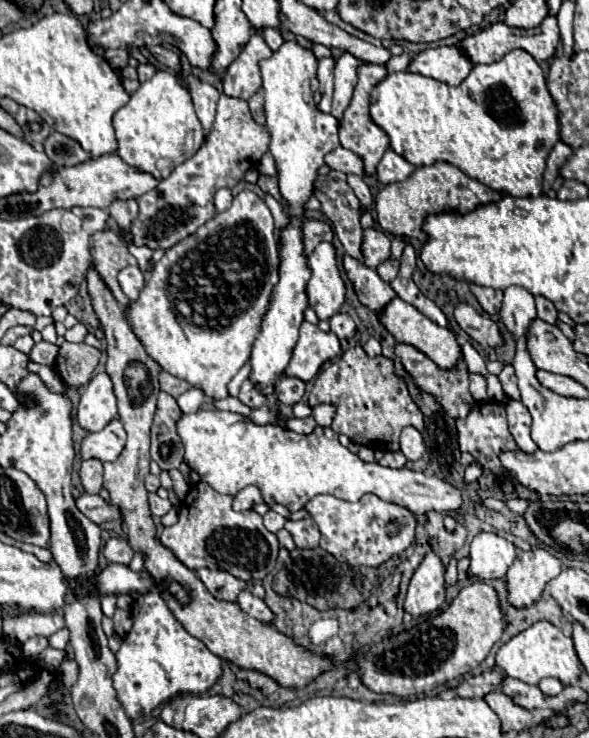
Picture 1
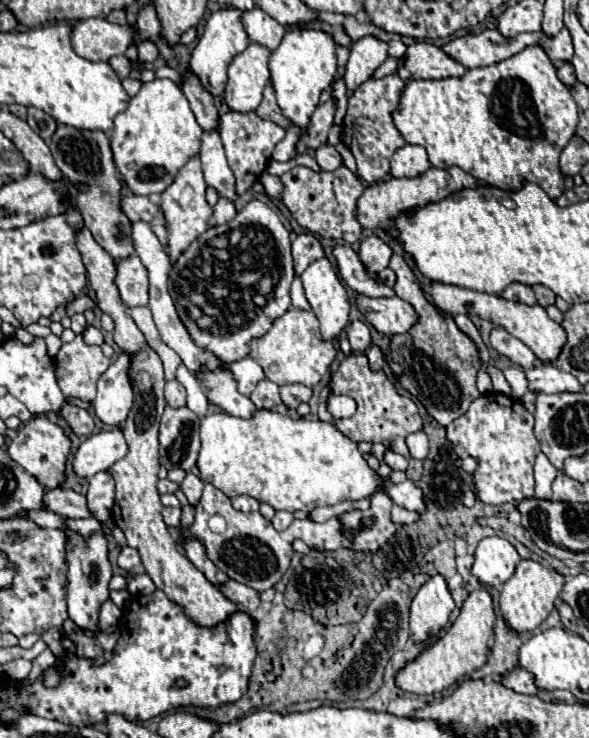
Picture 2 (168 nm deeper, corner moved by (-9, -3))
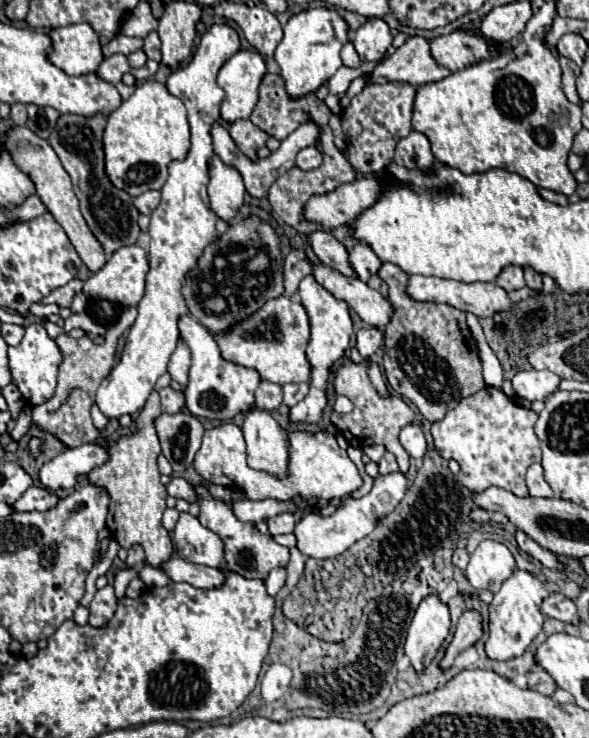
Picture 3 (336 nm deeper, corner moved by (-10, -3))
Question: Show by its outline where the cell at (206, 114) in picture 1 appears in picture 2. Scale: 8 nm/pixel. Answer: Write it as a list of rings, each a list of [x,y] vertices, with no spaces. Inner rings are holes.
[[[209,131],[209,133],[201,135],[199,159],[203,163],[205,183],[209,187],[213,187],[219,193],[219,197],[235,201],[239,195],[235,191],[233,171],[227,165],[225,149],[223,149],[223,143],[221,143],[221,137],[217,131]]]

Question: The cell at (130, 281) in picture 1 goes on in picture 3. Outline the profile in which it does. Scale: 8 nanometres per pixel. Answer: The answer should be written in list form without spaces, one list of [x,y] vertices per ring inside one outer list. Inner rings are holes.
[[[138,245],[122,247],[108,259],[108,263],[98,273],[94,273],[84,283],[84,295],[88,297],[88,301],[112,301],[112,303],[118,303],[122,307],[126,307],[126,305],[136,307],[140,303],[140,299],[144,297],[146,275],[148,275],[146,251]]]

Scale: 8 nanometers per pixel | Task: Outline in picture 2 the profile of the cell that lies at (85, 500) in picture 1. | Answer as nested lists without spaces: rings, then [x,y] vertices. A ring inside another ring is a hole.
[[[63,487],[45,491],[43,509],[53,511],[53,513],[63,515],[63,517],[73,517],[73,519],[91,517],[85,497],[81,493],[75,493],[73,489],[63,489]]]

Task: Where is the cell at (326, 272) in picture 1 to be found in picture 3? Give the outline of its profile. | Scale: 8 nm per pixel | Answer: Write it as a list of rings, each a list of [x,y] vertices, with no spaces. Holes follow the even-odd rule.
[[[308,275],[300,281],[300,289],[298,289],[300,297],[302,297],[302,305],[308,311],[310,317],[310,327],[312,327],[312,335],[310,335],[310,343],[306,349],[306,357],[312,365],[312,379],[310,379],[310,393],[290,409],[290,421],[292,423],[316,423],[322,417],[322,409],[326,405],[326,385],[328,385],[328,375],[330,375],[330,367],[334,365],[334,361],[338,361],[344,351],[348,349],[348,341],[352,335],[352,319],[348,313],[348,303],[336,299],[324,285],[320,285],[314,275]]]

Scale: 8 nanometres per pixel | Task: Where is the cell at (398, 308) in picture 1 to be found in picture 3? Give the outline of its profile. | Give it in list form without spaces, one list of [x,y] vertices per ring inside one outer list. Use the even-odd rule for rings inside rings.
[[[314,265],[314,277],[334,297],[346,301],[360,315],[360,319],[366,325],[384,329],[390,323],[390,319],[394,315],[394,307],[392,307],[390,299],[382,297],[376,289],[370,289],[360,279],[344,277],[326,265]]]

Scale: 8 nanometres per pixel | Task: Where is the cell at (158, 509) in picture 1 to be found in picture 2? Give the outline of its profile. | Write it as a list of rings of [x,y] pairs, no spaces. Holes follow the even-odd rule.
[[[171,507],[163,509],[163,521],[167,527],[179,527],[179,519],[181,519],[181,509],[171,509]]]

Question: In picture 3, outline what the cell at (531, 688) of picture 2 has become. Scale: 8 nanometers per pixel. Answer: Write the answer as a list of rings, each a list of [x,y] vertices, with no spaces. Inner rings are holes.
[[[534,665],[526,677],[528,677],[528,687],[542,695],[552,695],[556,689],[554,679],[550,679],[550,675],[546,675],[546,671],[542,671],[542,667],[538,665]]]

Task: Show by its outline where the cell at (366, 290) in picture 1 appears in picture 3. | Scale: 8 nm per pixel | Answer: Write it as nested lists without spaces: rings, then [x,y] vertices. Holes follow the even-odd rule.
[[[314,231],[314,235],[308,235],[308,241],[310,241],[316,257],[324,265],[340,271],[344,277],[356,277],[354,269],[348,261],[346,247],[338,239],[334,239],[328,231]]]

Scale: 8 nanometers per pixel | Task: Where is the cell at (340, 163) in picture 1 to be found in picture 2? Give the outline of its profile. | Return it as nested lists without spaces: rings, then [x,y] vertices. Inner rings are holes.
[[[323,145],[323,147],[319,147],[313,157],[315,157],[317,165],[319,165],[323,171],[335,171],[339,165],[343,165],[341,155],[335,151],[333,145]]]

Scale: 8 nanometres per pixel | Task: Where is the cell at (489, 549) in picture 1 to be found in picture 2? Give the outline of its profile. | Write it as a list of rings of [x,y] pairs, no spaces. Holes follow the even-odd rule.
[[[485,537],[475,549],[475,563],[471,575],[483,585],[501,589],[503,583],[515,573],[519,559],[519,553],[507,539]]]

